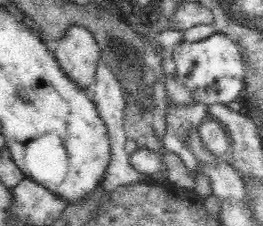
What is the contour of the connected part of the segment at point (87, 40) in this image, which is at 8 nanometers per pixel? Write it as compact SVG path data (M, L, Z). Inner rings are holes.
M72 25L67 28L54 52L61 69L77 86L90 92L100 60L100 47L87 28Z

